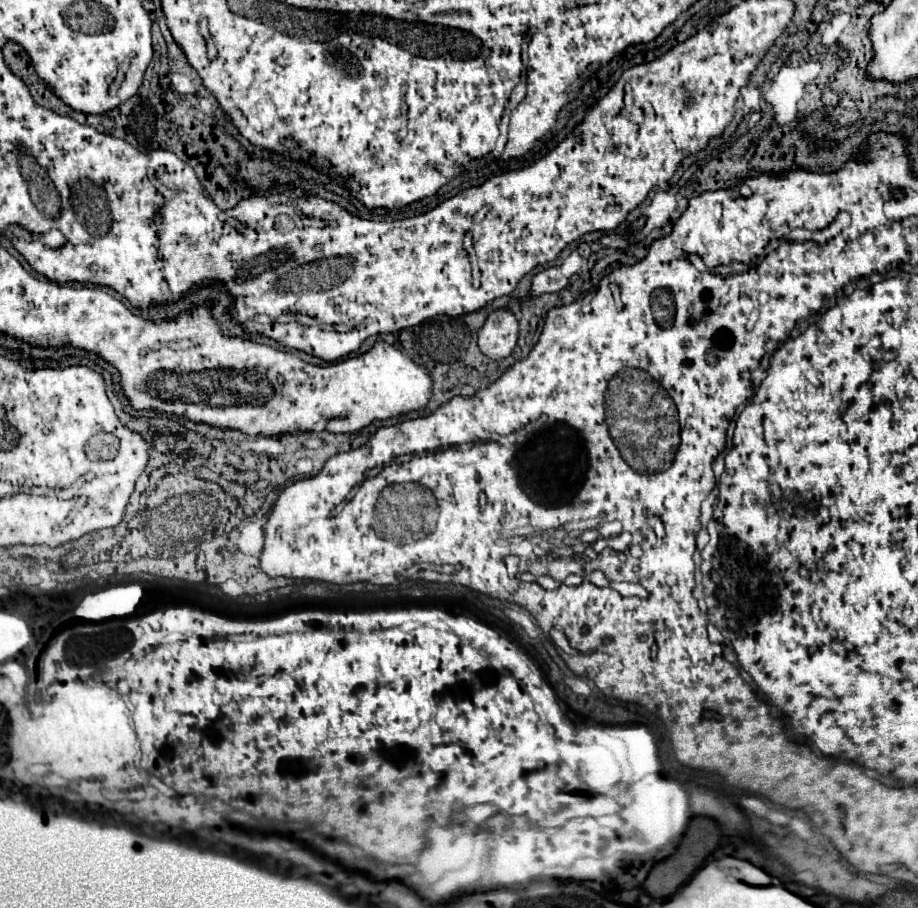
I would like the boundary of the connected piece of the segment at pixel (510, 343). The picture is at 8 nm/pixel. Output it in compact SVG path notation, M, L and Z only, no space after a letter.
M508 308L490 312L482 330L478 332L480 350L494 360L510 356L516 340L518 340L518 320Z

